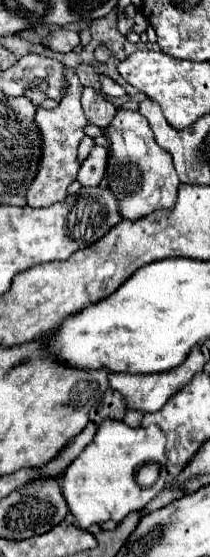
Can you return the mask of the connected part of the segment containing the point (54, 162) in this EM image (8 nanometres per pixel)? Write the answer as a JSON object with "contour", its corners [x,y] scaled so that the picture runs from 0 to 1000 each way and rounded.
{"contour":[[[338,153],[300,181],[262,196],[176,196],[167,221],[205,242],[205,285],[186,296],[186,311],[129,343],[129,368],[148,372],[243,372],[319,354],[319,336],[357,325],[376,293],[367,293],[367,264],[405,246],[395,228],[414,221],[386,196],[386,156]]]}

